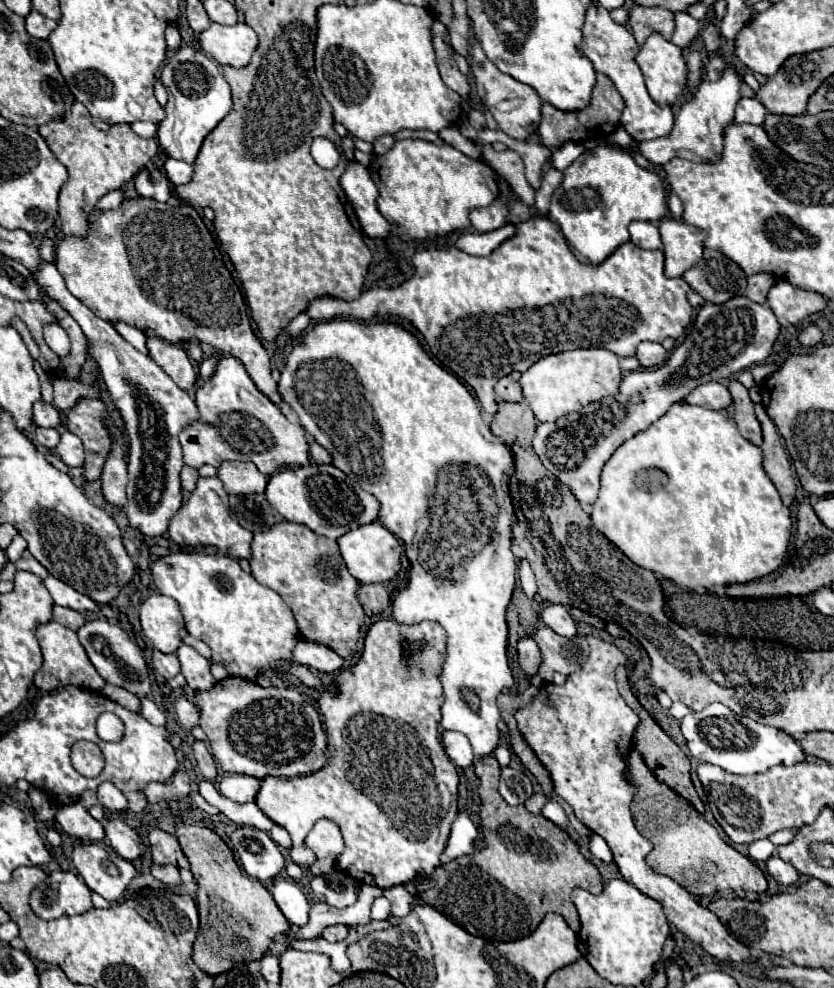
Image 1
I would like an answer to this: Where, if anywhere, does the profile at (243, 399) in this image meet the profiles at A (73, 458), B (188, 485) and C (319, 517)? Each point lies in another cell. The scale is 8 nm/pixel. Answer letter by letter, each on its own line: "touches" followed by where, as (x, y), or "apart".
A: apart
B: touches (191, 466)
C: touches (290, 467)

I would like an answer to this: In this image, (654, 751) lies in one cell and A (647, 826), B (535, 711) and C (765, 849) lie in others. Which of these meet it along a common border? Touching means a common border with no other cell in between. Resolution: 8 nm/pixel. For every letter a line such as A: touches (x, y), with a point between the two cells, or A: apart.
A: touches (666, 784)
B: touches (626, 703)
C: apart

